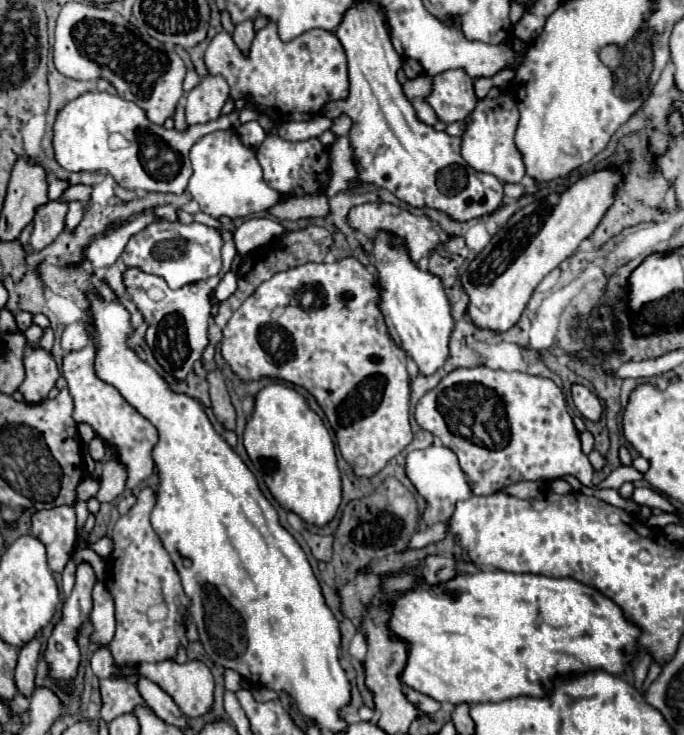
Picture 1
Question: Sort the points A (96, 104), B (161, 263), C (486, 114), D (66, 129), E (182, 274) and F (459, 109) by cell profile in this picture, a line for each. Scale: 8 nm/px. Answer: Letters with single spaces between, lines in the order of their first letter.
A D
B E
C
F

